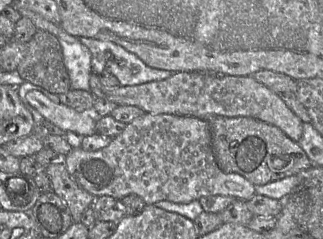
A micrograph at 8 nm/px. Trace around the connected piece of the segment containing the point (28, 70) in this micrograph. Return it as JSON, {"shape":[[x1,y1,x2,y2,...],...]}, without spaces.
{"shape":[[38,29,27,43,24,58,17,67,20,77,54,94,71,90,58,37]]}

